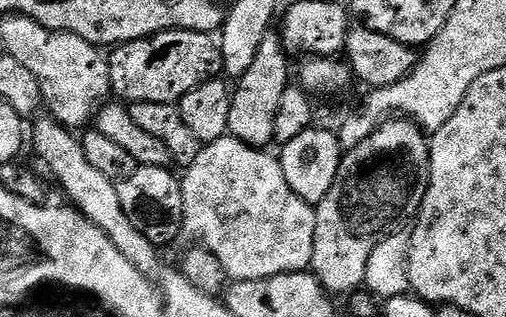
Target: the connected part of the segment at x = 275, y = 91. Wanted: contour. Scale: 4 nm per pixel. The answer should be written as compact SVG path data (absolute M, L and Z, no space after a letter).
M271 31L259 43L259 52L255 54L255 63L236 82L232 90L231 116L228 117L228 136L239 139L256 149L265 149L274 144L275 115L279 115L279 98L291 84L289 78L290 54L286 53L281 43L281 34Z

